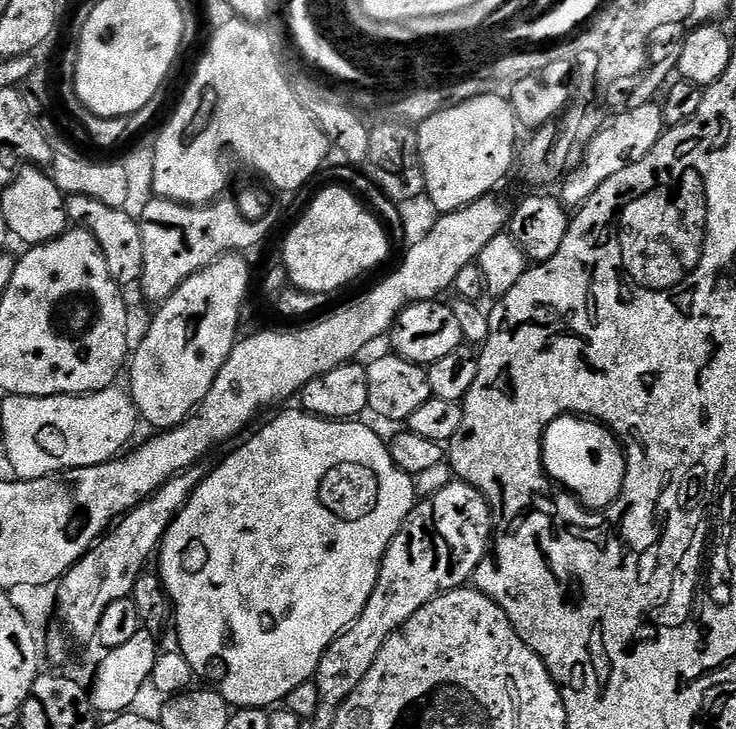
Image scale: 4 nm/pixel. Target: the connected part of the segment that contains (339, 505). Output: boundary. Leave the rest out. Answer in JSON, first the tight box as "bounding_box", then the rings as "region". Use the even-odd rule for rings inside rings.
{"bounding_box":[158,410,418,709],"region":[[[303,410],[295,411],[274,417],[272,424],[254,433],[245,444],[237,443],[237,448],[213,472],[205,475],[204,481],[166,530],[164,541],[158,549],[158,575],[174,609],[174,628],[176,624],[176,636],[180,639],[178,650],[186,662],[190,662],[193,677],[197,681],[205,680],[203,683],[233,709],[271,709],[287,701],[288,695],[298,690],[298,686],[309,683],[315,677],[322,654],[326,654],[330,642],[343,634],[358,614],[362,614],[366,602],[370,602],[370,594],[374,594],[374,586],[378,582],[382,558],[394,534],[398,534],[402,522],[418,503],[415,479],[405,474],[394,458],[390,458],[385,437],[380,437],[370,425],[360,424],[364,422],[359,419],[323,420],[321,416],[312,416]]]}

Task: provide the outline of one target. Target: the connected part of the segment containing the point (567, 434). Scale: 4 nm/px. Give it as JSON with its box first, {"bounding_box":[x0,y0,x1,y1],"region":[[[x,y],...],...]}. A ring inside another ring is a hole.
{"bounding_box":[544,416,626,510],"region":[[[560,416],[544,431],[544,468],[559,487],[573,493],[585,508],[603,510],[620,497],[624,488],[626,456],[617,437],[605,425],[578,417]]]}

